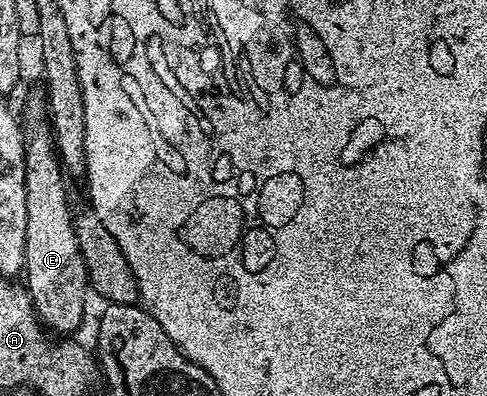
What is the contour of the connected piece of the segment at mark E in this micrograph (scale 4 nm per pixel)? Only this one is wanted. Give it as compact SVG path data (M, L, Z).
M41 96L26 101L24 138L24 200L28 206L28 224L24 226L24 288L30 294L39 321L51 334L74 335L86 313L88 282L84 257L76 243L72 208L66 199L64 170L54 148L46 103Z

